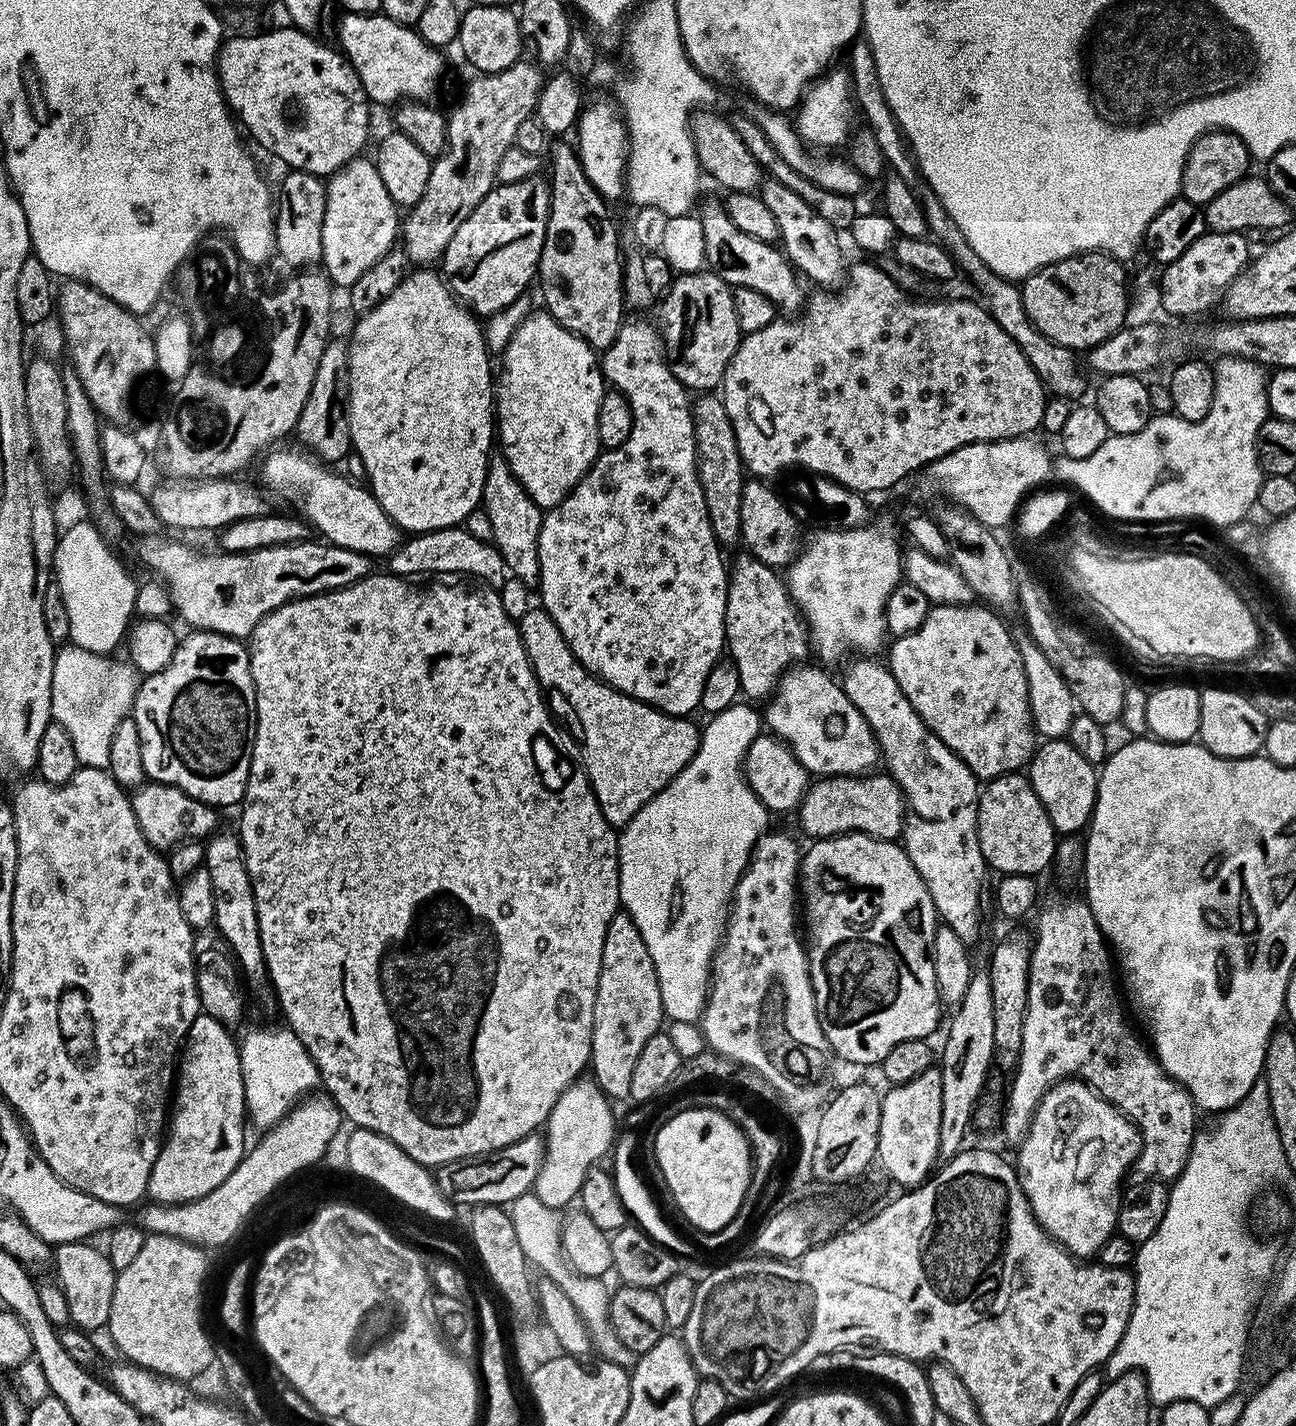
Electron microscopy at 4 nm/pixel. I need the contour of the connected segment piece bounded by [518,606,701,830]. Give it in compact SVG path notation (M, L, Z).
M535 607L518 616L518 627L528 660L536 674L536 681L540 683L540 691L547 703L548 711L578 741L580 758L584 761L584 770L588 773L592 792L596 795L604 820L611 824L613 829L623 829L624 825L636 817L640 805L654 799L692 761L700 745L701 729L695 728L690 722L691 719L667 716L659 708L643 704L633 696L619 692L617 688L611 688L600 677L593 676L587 668L580 665L580 659L562 638L562 630L558 630L554 618L550 618L544 607Z

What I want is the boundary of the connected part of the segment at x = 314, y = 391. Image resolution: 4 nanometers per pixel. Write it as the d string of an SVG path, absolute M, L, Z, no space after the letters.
M329 339L326 350L322 350L322 362L318 362L318 374L314 374L310 398L306 398L306 406L302 406L294 433L295 439L300 439L315 459L329 466L336 466L353 451L348 425L348 344L336 339Z

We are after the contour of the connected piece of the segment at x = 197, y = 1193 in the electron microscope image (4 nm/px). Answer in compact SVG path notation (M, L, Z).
M205 1014L197 1016L190 1026L178 1060L177 1088L172 1102L170 1125L148 1183L147 1195L157 1203L184 1203L204 1197L230 1176L244 1156L247 1104L243 1094L244 1075L240 1072L240 1049L237 1041L232 1041L232 1036L233 1033L226 1025Z

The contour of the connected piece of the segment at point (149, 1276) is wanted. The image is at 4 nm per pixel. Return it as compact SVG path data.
M149 1233L134 1262L117 1273L114 1302L111 1304L106 1330L127 1361L148 1368L157 1375L185 1382L191 1382L215 1363L216 1349L214 1350L204 1330L200 1314L202 1282L208 1268L203 1252L205 1251L197 1245Z

